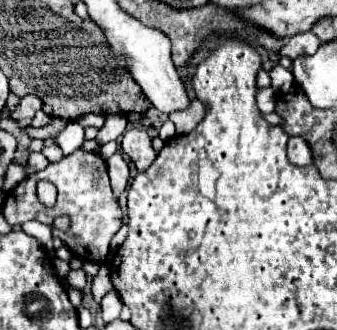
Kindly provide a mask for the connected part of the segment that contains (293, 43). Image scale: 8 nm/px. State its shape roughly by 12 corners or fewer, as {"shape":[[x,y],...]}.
{"shape":[[299,32],[279,50],[287,58],[315,54],[321,40]]}

